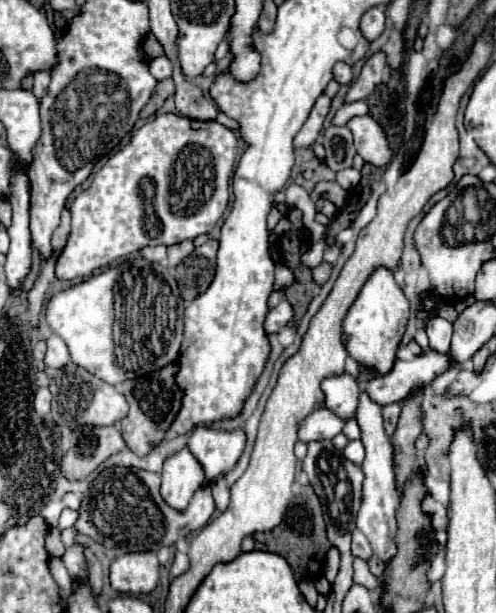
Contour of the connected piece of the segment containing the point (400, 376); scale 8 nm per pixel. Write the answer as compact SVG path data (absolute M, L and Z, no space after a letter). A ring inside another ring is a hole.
M424 351L412 361L398 359L388 375L374 377L372 381L366 383L364 391L380 407L396 401L402 403L402 399L406 399L406 395L410 395L414 387L428 385L434 379L434 375L446 369L450 369L448 355L438 355L436 351Z

